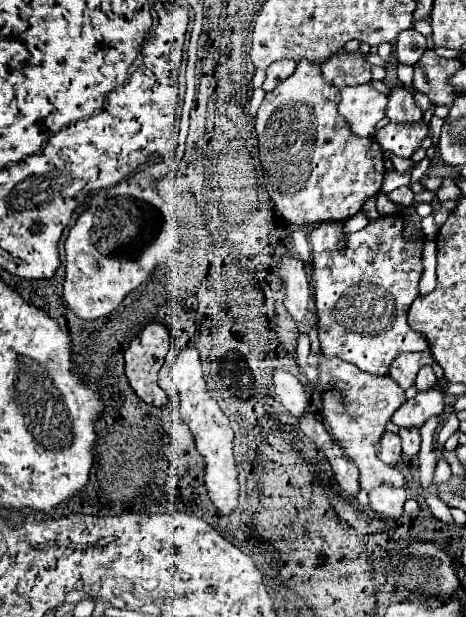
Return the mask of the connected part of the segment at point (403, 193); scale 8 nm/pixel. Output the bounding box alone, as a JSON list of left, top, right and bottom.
[387,186,414,206]

